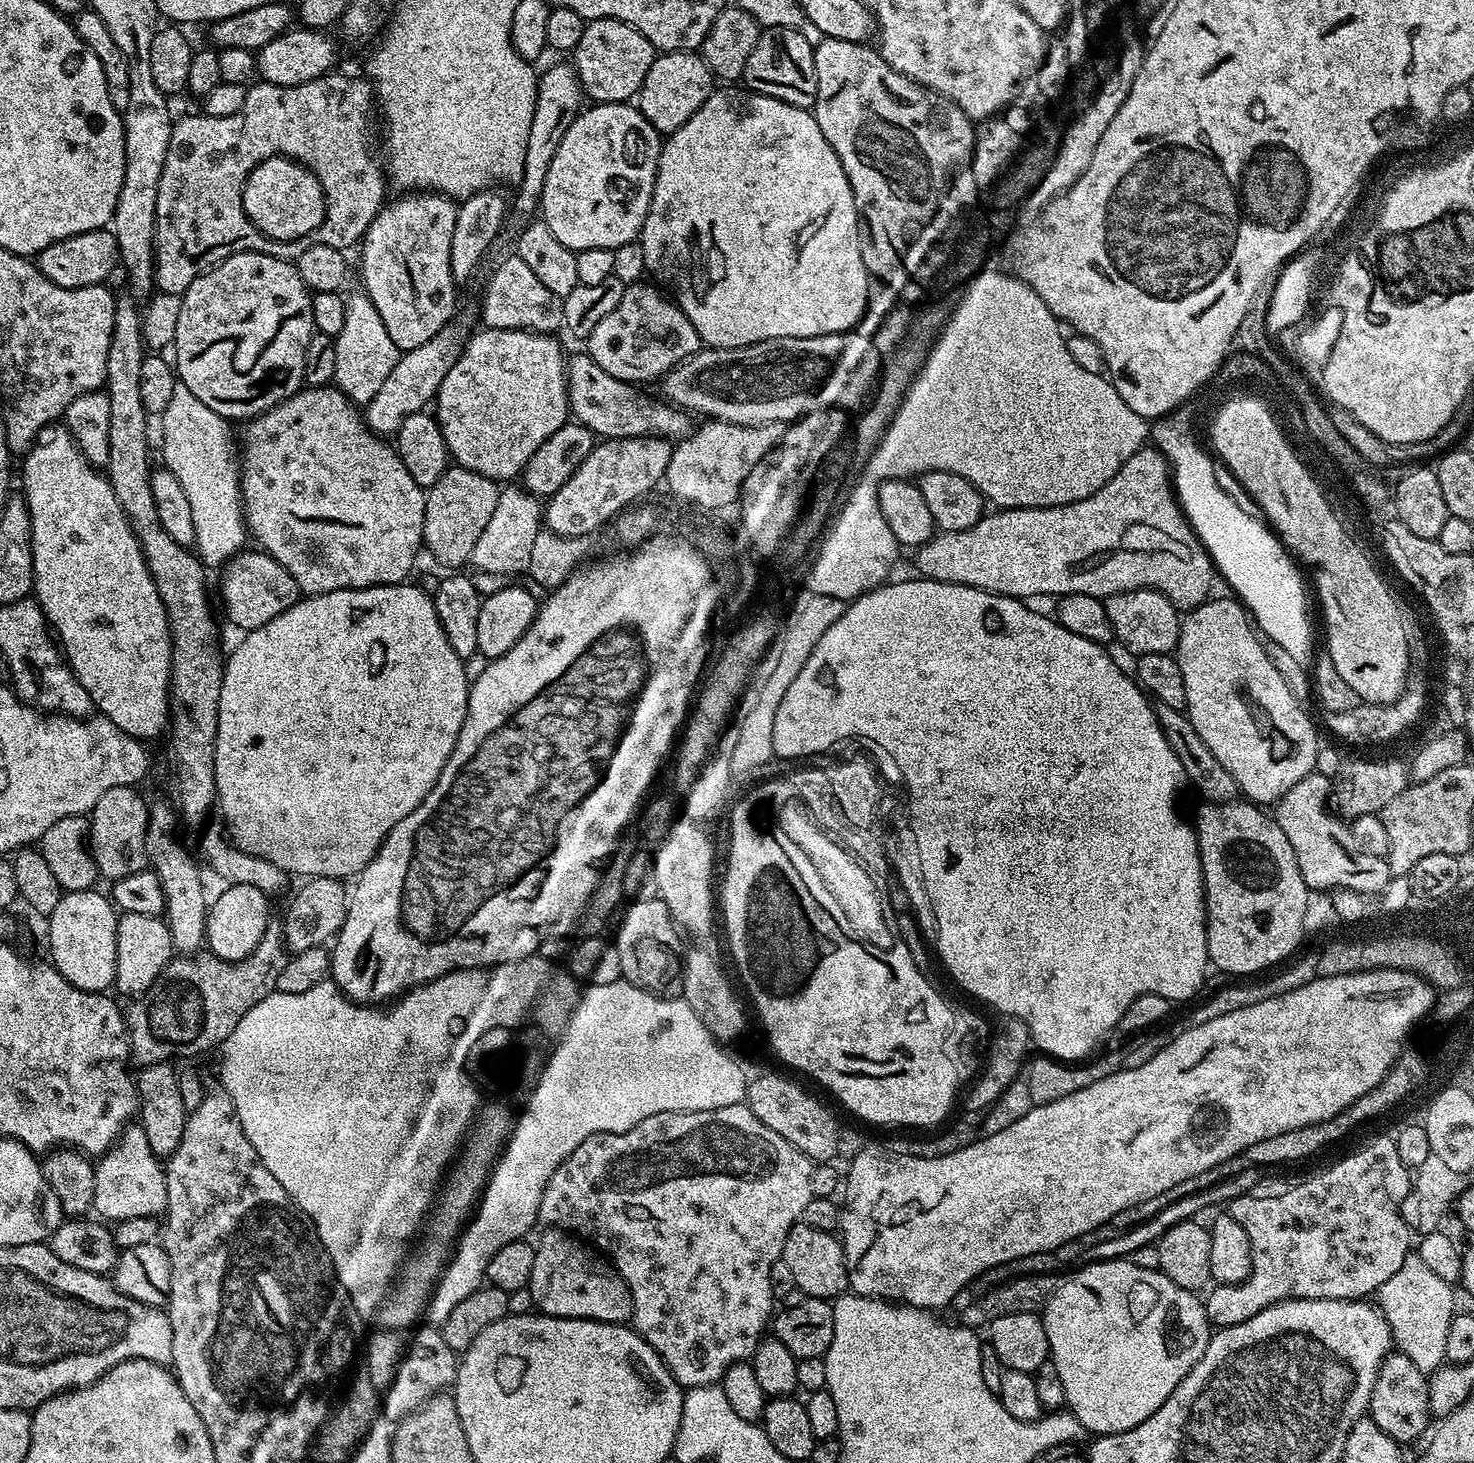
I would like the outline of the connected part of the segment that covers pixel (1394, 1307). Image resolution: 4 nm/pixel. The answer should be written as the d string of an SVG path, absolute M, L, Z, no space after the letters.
M1409 1254L1402 1266L1398 1266L1398 1271L1382 1282L1374 1296L1388 1329L1392 1331L1393 1345L1426 1374L1435 1372L1445 1363L1446 1333L1450 1331L1454 1315L1452 1291L1453 1285L1438 1278L1438 1274L1434 1274L1418 1254Z

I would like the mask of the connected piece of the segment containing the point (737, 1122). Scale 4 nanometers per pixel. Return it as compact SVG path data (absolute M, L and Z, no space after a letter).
M747 1103L722 1106L701 1112L663 1112L650 1114L629 1132L603 1132L594 1134L550 1174L546 1190L542 1190L539 1219L556 1230L571 1232L585 1241L591 1242L601 1253L606 1254L616 1273L626 1282L632 1295L631 1327L662 1358L662 1362L674 1374L681 1388L701 1388L707 1384L719 1385L726 1370L735 1364L751 1361L756 1347L765 1339L764 1327L769 1327L774 1316L772 1295L772 1267L782 1259L786 1246L786 1234L800 1220L806 1202L813 1198L810 1190L810 1174L814 1162L802 1150L790 1146L782 1134L774 1134L770 1126L762 1126L758 1118L749 1110Z

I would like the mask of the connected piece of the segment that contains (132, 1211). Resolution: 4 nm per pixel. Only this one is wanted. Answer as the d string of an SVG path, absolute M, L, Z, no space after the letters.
M139 1122L129 1123L120 1133L120 1139L99 1157L94 1164L94 1202L97 1217L108 1222L126 1218L160 1218L167 1213L166 1178L161 1161L150 1150L146 1130Z

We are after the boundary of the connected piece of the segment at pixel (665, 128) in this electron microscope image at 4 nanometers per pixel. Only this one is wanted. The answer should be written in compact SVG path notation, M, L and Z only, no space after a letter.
M666 52L657 55L650 70L646 70L646 78L638 93L638 107L646 122L650 122L650 126L654 126L662 134L671 134L678 131L693 116L698 106L702 106L702 102L706 102L706 98L713 91L714 77L703 56L696 52Z

